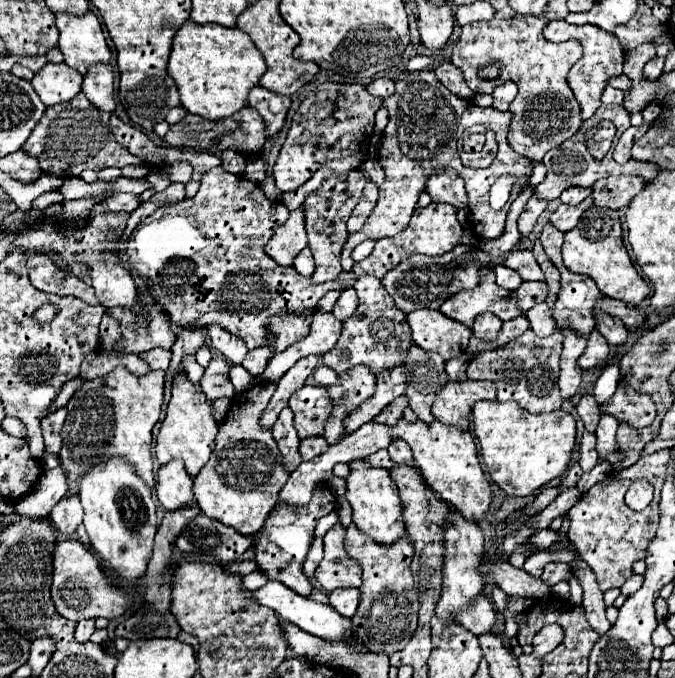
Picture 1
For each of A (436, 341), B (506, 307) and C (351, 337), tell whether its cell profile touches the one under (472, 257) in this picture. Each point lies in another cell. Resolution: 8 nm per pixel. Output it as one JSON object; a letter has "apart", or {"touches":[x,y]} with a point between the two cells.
{"A":{"touches":[423,307]},"B":{"touches":[466,288]},"C":{"touches":[391,297]}}

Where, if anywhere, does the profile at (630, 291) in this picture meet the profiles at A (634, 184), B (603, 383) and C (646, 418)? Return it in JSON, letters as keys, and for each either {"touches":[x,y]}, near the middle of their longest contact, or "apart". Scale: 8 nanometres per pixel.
{"A":{"touches":[604,207]},"B":"apart","C":"apart"}

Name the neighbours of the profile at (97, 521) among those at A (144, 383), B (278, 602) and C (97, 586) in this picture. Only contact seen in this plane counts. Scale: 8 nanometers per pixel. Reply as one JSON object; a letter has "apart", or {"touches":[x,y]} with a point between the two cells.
{"A":{"touches":[111,459]},"B":"apart","C":{"touches":[98,557]}}

